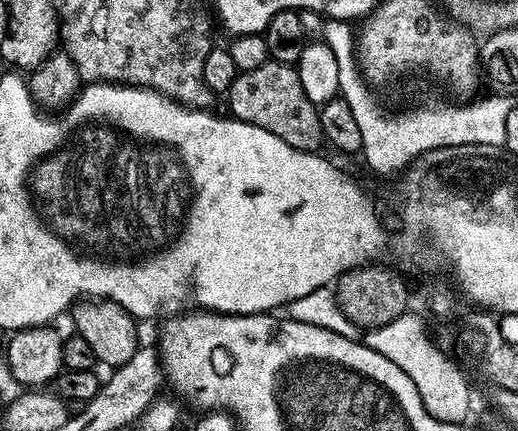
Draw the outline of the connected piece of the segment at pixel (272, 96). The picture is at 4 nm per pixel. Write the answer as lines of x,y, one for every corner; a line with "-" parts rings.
270,58
254,70
239,73
226,93
226,100
227,111
235,119
250,126
258,126
258,130
270,130
270,134
274,134
274,138
282,138
286,146
294,146
303,152
319,153
320,144
325,143
320,109
306,96
297,69
291,64
279,64

